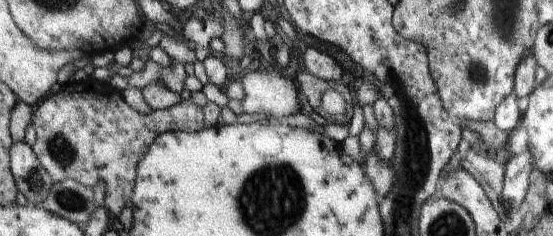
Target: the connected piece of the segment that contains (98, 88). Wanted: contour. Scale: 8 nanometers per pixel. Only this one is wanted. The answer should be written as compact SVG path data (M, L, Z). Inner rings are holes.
M91 78L82 82L72 80L62 86L57 93L51 93L37 106L31 121L37 132L37 141L32 149L49 178L54 183L73 179L91 189L102 185L105 187L104 207L116 216L120 215L124 207L131 206L137 165L145 157L157 135L165 131L201 131L206 127L204 112L193 101L183 99L169 109L152 110L149 115L143 115L129 107L122 100L120 92L110 87L109 83L102 84Z

